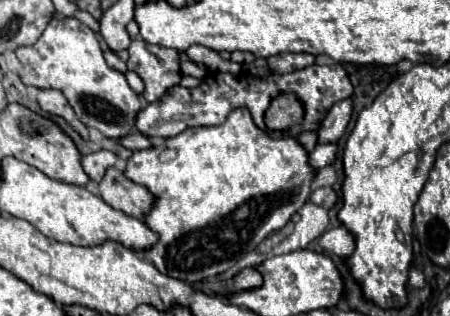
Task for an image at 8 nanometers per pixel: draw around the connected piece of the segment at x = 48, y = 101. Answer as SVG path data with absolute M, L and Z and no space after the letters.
M38 89L38 103L40 103L40 107L44 111L56 113L56 115L64 117L68 123L72 123L80 131L80 135L84 139L88 139L86 125L76 117L76 113L72 111L72 107L68 107L68 101L64 99L62 91L56 91L56 89Z

